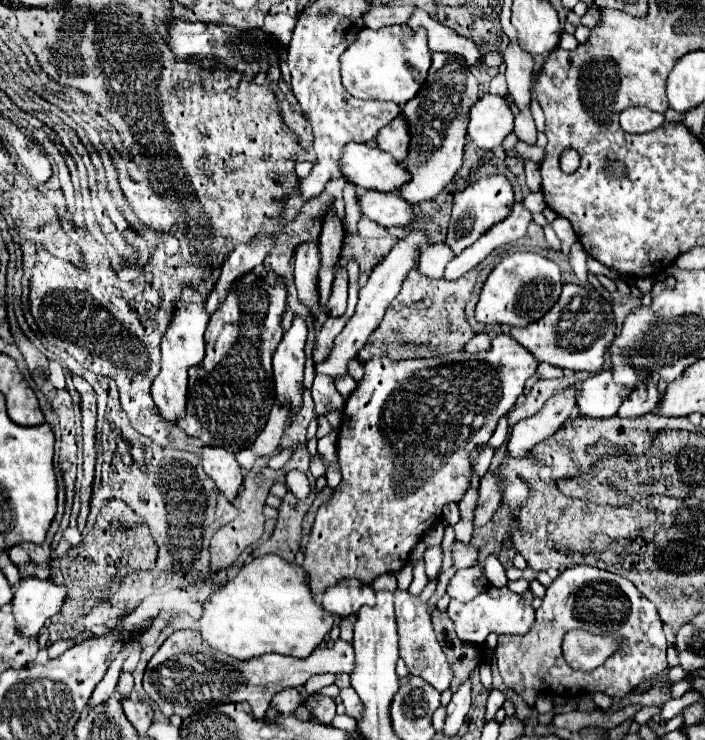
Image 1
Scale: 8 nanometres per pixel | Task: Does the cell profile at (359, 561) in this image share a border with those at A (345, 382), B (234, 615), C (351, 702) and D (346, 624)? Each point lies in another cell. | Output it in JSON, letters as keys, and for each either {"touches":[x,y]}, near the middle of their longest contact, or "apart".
{"A":{"touches":[354,390]},"B":{"touches":[306,580]},"C":"apart","D":"apart"}

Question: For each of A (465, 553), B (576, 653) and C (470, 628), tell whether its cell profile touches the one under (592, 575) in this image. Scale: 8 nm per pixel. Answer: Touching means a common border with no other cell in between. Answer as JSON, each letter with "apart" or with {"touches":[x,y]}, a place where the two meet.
{"A":"apart","B":{"touches":[592,633]},"C":{"touches":[524,632]}}

